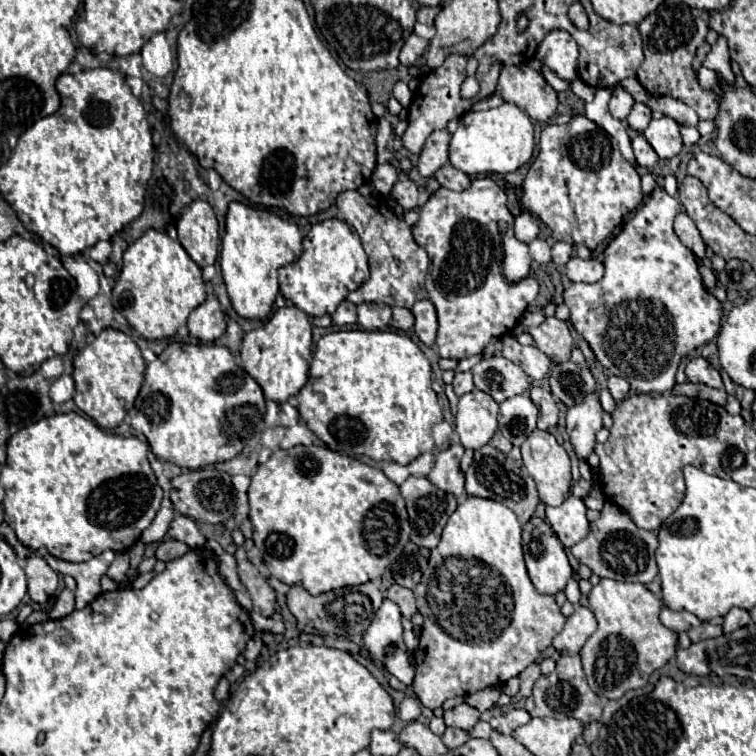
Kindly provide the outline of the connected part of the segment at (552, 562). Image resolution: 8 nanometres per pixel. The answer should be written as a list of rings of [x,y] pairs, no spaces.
[[[532,517],[522,531],[522,547],[524,547],[524,559],[526,559],[526,567],[528,567],[528,575],[534,583],[534,587],[538,589],[538,593],[544,595],[556,595],[560,591],[564,591],[566,583],[572,577],[572,567],[568,563],[568,557],[564,553],[562,543],[558,541],[558,537],[554,535],[552,527],[544,521],[540,521],[538,517]]]

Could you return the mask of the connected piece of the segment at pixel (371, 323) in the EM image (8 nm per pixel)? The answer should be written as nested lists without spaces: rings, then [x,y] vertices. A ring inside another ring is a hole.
[[[360,303],[358,305],[358,323],[372,331],[372,329],[388,329],[392,319],[392,309],[384,303]]]

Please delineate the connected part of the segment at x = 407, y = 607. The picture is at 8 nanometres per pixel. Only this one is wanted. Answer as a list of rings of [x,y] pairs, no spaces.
[[[392,585],[392,587],[386,591],[386,597],[392,599],[392,601],[400,607],[400,611],[402,611],[402,615],[404,615],[406,619],[410,619],[410,617],[416,613],[416,599],[414,599],[412,589],[406,589],[406,587],[402,587],[402,585]]]

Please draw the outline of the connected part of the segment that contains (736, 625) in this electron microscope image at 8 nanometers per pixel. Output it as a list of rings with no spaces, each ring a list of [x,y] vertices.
[[[732,607],[730,611],[728,611],[728,615],[724,617],[724,633],[728,635],[728,633],[732,633],[732,631],[736,631],[736,629],[740,629],[740,627],[744,627],[744,625],[748,625],[752,619],[750,619],[750,613],[746,611],[746,609],[740,609],[740,607]]]

